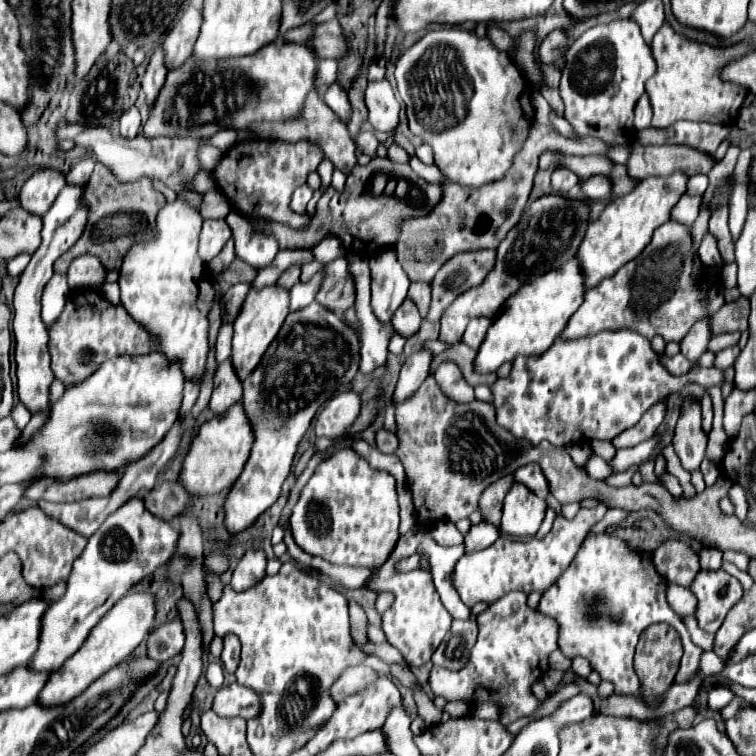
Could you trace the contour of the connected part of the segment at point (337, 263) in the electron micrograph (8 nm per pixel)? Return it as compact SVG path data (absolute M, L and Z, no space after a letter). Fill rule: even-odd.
M340 256L334 262L326 264L326 278L322 282L316 300L324 308L342 314L352 306L354 298L356 298L356 284L350 274L350 262L346 256Z

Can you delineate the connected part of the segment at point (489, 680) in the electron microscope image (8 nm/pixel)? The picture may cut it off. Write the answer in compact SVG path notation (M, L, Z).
M512 592L496 600L486 612L478 614L476 620L479 632L470 662L462 670L454 670L454 672L434 666L428 678L428 686L432 688L432 692L436 692L434 688L440 688L440 694L436 696L444 696L446 700L462 700L466 704L470 700L490 700L492 698L492 702L500 706L500 722L508 726L522 716L530 716L538 708L538 700L532 694L532 684L542 678L542 672L548 670L548 656L558 648L558 626L556 626L556 620L540 614L538 610L528 608L526 594L520 594L520 592Z

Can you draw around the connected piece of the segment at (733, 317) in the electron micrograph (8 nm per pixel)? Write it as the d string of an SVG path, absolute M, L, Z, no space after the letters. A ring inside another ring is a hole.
M740 296L732 302L724 302L722 308L710 318L710 326L714 328L714 334L720 332L744 332L748 328L748 314L750 314L750 302L748 298Z

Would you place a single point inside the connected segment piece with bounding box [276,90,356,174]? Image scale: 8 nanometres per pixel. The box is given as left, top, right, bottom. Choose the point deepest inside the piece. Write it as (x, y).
(321, 126)

